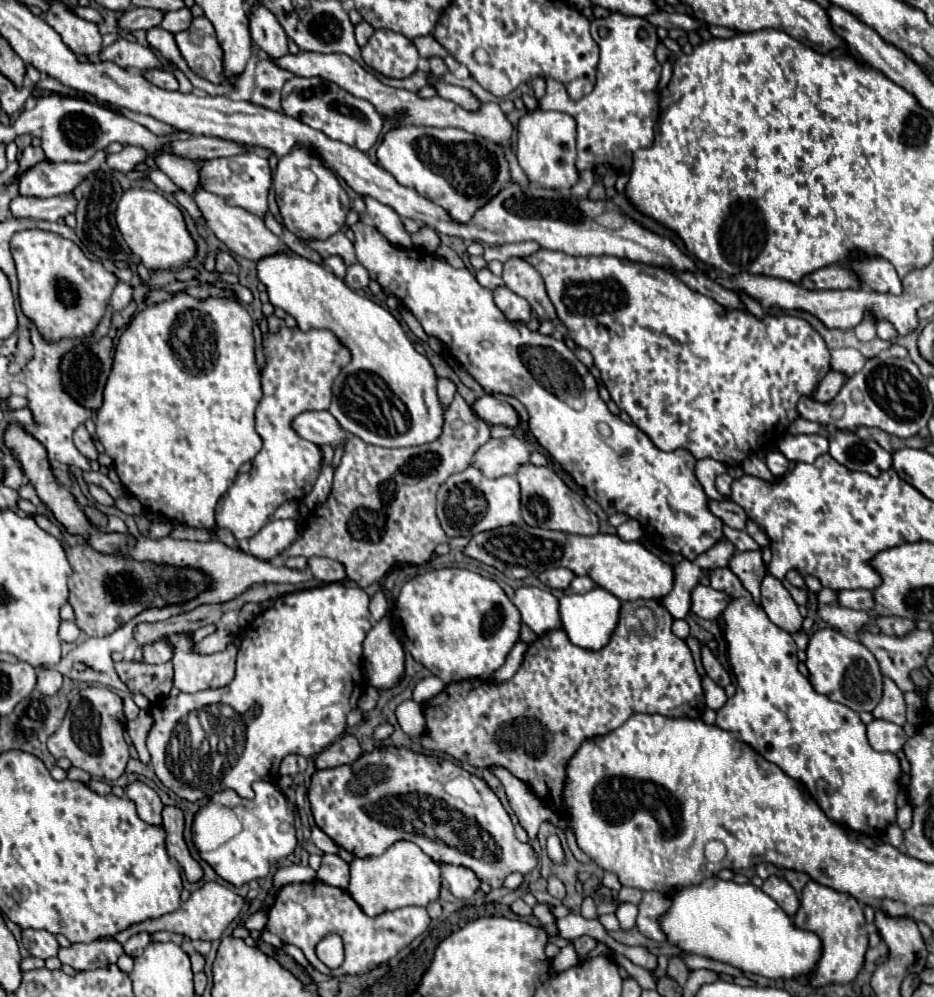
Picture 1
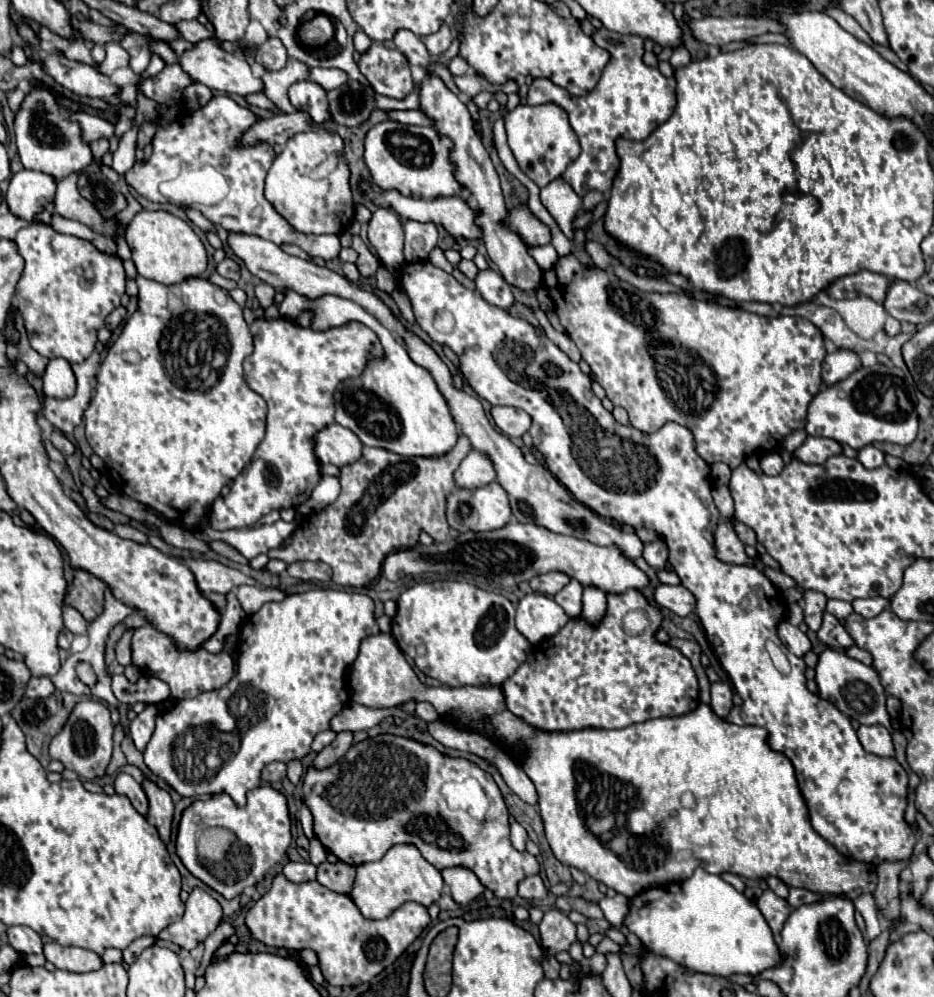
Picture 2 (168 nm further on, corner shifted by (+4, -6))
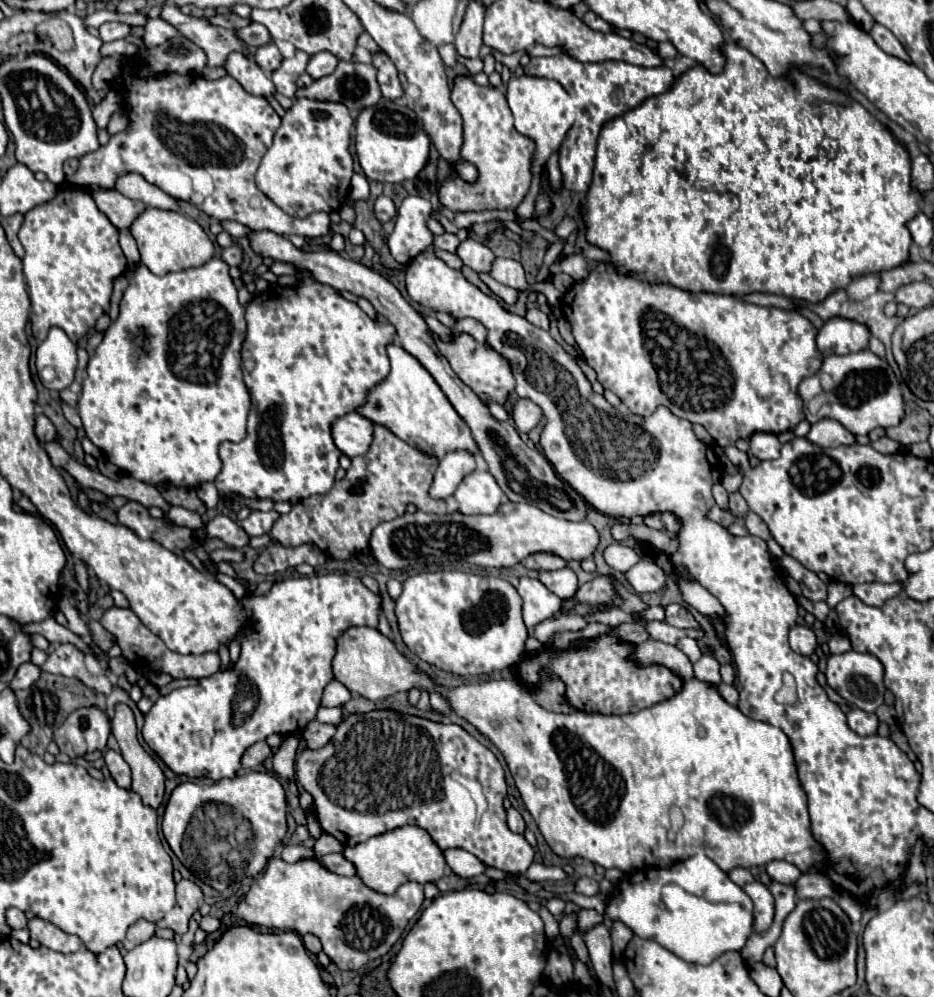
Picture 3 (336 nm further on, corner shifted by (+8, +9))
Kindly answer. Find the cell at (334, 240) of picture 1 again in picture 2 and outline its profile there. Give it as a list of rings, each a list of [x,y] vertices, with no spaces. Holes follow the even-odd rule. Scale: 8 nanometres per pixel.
[[[215,95],[205,107],[187,115],[179,123],[157,129],[149,161],[137,161],[123,177],[145,199],[155,203],[173,203],[179,207],[199,209],[209,221],[219,223],[229,233],[249,233],[277,245],[299,245],[311,257],[325,261],[335,259],[341,251],[337,235],[303,235],[297,233],[265,199],[265,175],[273,163],[273,147],[235,147],[239,135],[255,123],[257,117],[227,95]],[[175,181],[179,185],[175,185]],[[193,183],[193,185],[191,185]],[[223,191],[223,193],[221,193]],[[213,193],[219,197],[213,199]],[[211,195],[211,197],[209,197]]]

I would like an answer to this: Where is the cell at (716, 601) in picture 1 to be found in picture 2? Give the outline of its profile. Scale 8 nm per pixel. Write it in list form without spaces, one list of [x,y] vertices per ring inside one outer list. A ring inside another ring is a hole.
[[[659,585],[655,589],[655,601],[659,607],[667,607],[679,617],[689,617],[695,613],[697,599],[693,593],[689,593],[683,585]]]

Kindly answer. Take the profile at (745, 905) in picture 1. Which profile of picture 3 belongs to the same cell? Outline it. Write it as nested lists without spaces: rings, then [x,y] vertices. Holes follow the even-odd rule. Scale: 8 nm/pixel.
[[[703,852],[691,856],[689,860],[677,862],[669,868],[645,868],[627,878],[623,878],[613,894],[609,896],[605,918],[613,922],[619,920],[627,928],[633,930],[635,936],[643,936],[647,940],[655,940],[675,956],[693,962],[693,964],[711,964],[723,952],[741,950],[745,940],[751,934],[751,920],[753,920],[753,904],[751,898],[729,880],[727,872],[723,872],[711,858]]]

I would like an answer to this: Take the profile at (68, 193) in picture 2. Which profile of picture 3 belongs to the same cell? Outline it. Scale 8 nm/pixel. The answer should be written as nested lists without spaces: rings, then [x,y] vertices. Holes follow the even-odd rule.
[[[107,190],[107,192],[91,192],[99,210],[105,212],[109,216],[109,220],[117,226],[117,228],[129,228],[135,218],[145,212],[145,204],[139,200],[131,200],[115,190]]]

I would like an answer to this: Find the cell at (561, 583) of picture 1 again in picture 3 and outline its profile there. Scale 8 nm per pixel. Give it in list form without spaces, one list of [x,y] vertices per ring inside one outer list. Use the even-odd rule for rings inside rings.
[[[531,554],[525,558],[525,566],[531,570],[559,570],[565,568],[567,562],[555,554]]]

